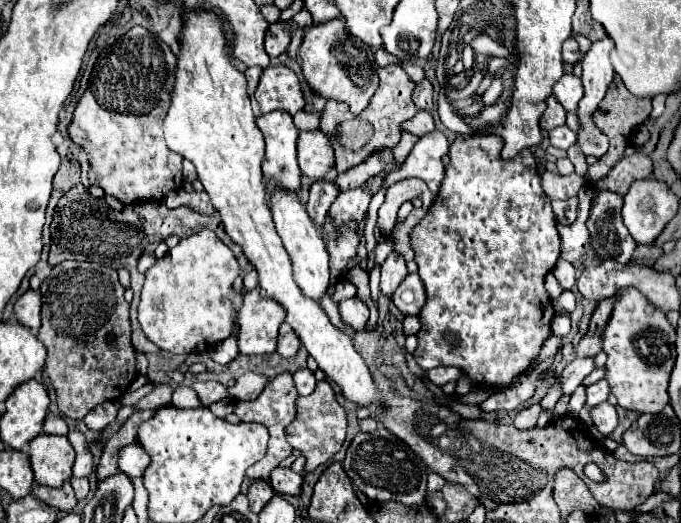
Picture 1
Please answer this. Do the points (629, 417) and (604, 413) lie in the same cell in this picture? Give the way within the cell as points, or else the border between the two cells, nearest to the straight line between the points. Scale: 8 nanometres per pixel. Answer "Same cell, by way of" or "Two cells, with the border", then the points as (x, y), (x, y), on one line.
Two cells, with the border (610, 437), (610, 435), (614, 433), (615, 428), (617, 428), (617, 426), (619, 425), (619, 417), (618, 411), (616, 411), (616, 406)

